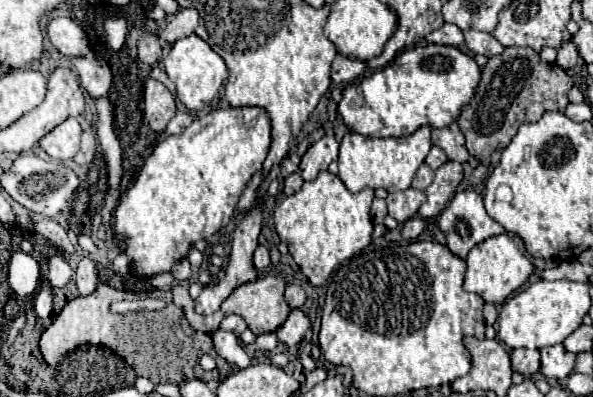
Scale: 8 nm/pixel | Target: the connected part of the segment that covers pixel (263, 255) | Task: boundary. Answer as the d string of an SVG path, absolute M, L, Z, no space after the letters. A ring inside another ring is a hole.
M259 246L259 248L253 252L253 266L255 266L259 272L263 272L269 264L271 264L271 260L269 260L269 248Z

